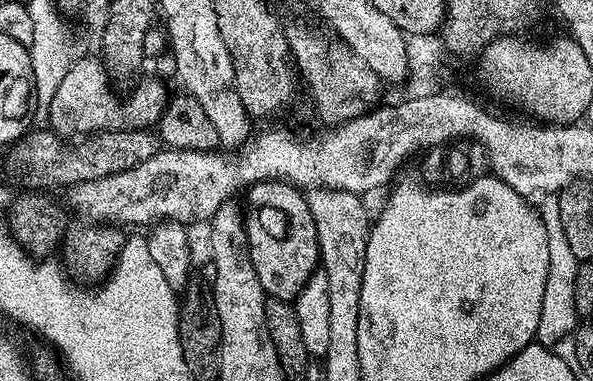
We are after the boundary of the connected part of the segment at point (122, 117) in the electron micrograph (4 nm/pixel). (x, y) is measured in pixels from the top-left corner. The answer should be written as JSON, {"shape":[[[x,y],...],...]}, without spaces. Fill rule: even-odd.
{"shape":[[[96,55],[79,57],[70,64],[68,73],[61,80],[57,94],[49,107],[50,127],[63,138],[86,138],[100,132],[120,132],[134,128],[150,129],[158,125],[161,109],[165,103],[163,84],[159,80],[143,80],[135,93],[122,104],[111,93],[108,67]]]}

